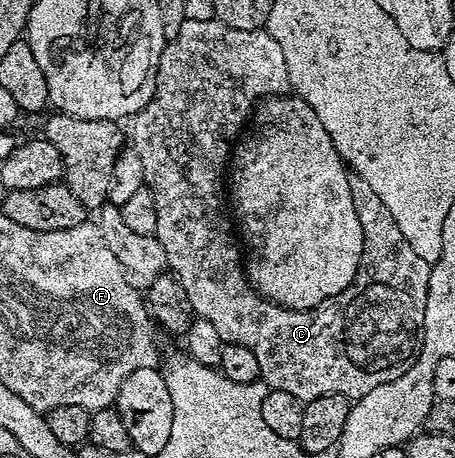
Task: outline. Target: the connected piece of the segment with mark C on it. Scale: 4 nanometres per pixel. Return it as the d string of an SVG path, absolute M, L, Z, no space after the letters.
M215 19L184 21L178 35L174 35L174 39L167 42L162 51L160 62L156 68L154 95L150 99L150 103L146 103L146 107L131 118L130 147L134 151L138 151L138 159L142 159L144 184L154 195L154 211L158 211L158 227L154 236L162 243L162 251L166 251L168 269L172 276L178 279L178 283L182 283L182 291L186 291L186 299L190 303L193 314L207 319L218 330L221 342L229 345L241 345L254 351L254 359L258 359L258 367L260 368L260 380L269 389L286 391L286 395L294 395L294 399L298 399L302 403L313 401L322 395L334 395L335 393L340 393L349 399L355 399L366 395L366 391L374 391L374 387L378 387L382 383L390 383L394 379L398 379L398 375L405 373L415 363L416 357L420 353L420 343L424 331L426 291L430 287L432 267L426 263L426 259L421 259L414 252L414 247L410 247L410 243L406 243L406 235L402 235L402 231L398 231L398 223L394 223L394 215L390 215L390 211L386 211L386 203L382 203L382 199L378 199L378 195L374 195L370 183L366 183L366 179L352 175L349 176L348 182L350 183L350 191L354 195L354 207L358 211L358 223L362 223L362 239L364 240L362 259L356 272L356 278L352 280L352 285L346 287L346 291L342 291L337 297L326 299L312 309L288 309L285 305L276 305L272 301L265 301L253 292L246 280L242 249L234 236L234 225L230 220L229 210L226 208L226 166L230 161L230 143L235 142L241 136L242 130L249 124L259 102L263 101L265 97L279 97L287 94L289 89L286 59L282 56L282 47L278 47L274 35L270 35L267 28L238 31L238 27L226 27L221 21Z

